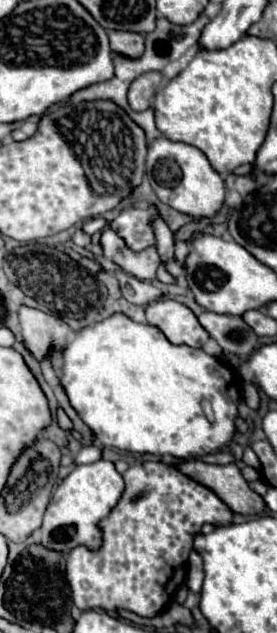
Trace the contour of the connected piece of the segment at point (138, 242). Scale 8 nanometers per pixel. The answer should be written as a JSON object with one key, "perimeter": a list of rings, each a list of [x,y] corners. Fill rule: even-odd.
{"perimeter":[[[153,206],[145,210],[127,208],[111,222],[111,228],[127,242],[131,250],[143,250],[155,244],[155,236],[151,230],[151,220],[155,216],[157,216],[157,210]]]}

